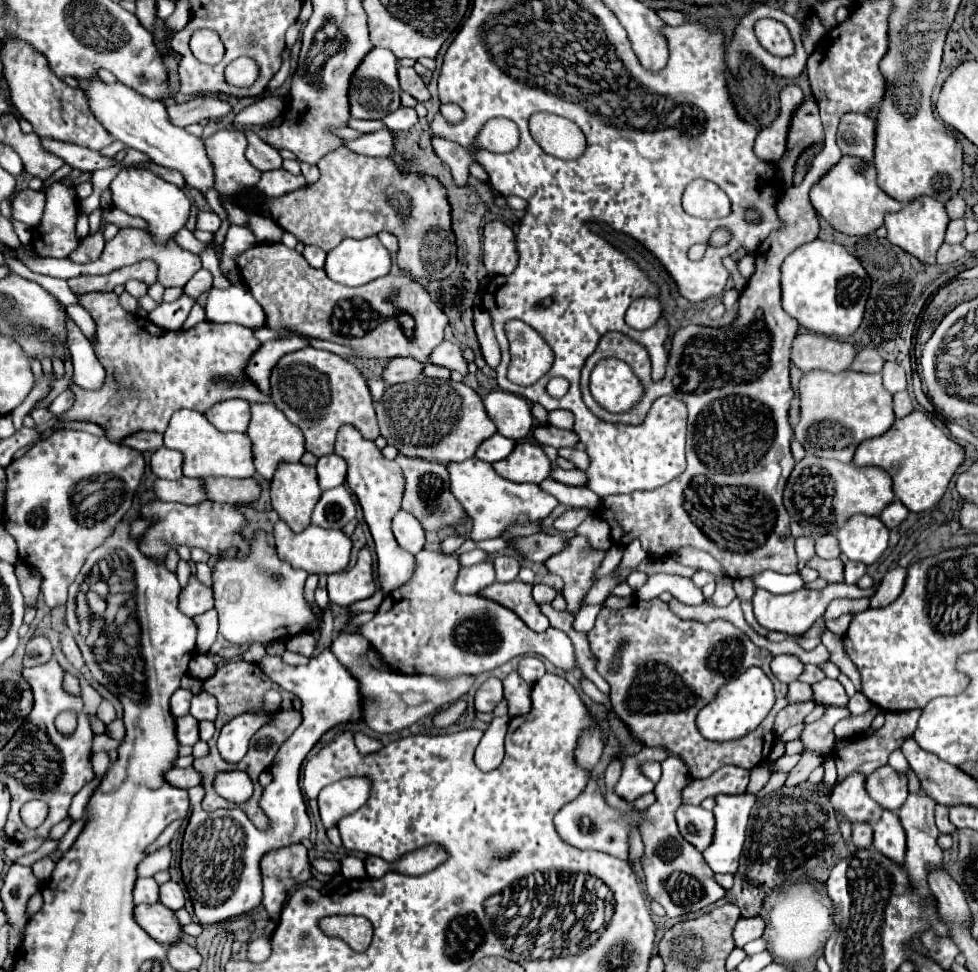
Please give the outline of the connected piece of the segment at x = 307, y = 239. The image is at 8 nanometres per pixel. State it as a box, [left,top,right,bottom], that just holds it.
[237,148,457,280]

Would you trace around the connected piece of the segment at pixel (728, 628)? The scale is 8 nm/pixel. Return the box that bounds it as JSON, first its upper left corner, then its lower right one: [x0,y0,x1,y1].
[587,598,789,778]

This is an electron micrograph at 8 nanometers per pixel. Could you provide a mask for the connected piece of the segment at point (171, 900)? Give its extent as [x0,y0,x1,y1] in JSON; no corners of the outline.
[159,880,185,910]

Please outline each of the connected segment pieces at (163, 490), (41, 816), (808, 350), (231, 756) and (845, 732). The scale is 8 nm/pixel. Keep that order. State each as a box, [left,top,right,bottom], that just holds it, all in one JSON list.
[[153,478,207,504],[20,800,48,828],[791,334,857,372],[217,712,267,762],[835,706,881,738]]

